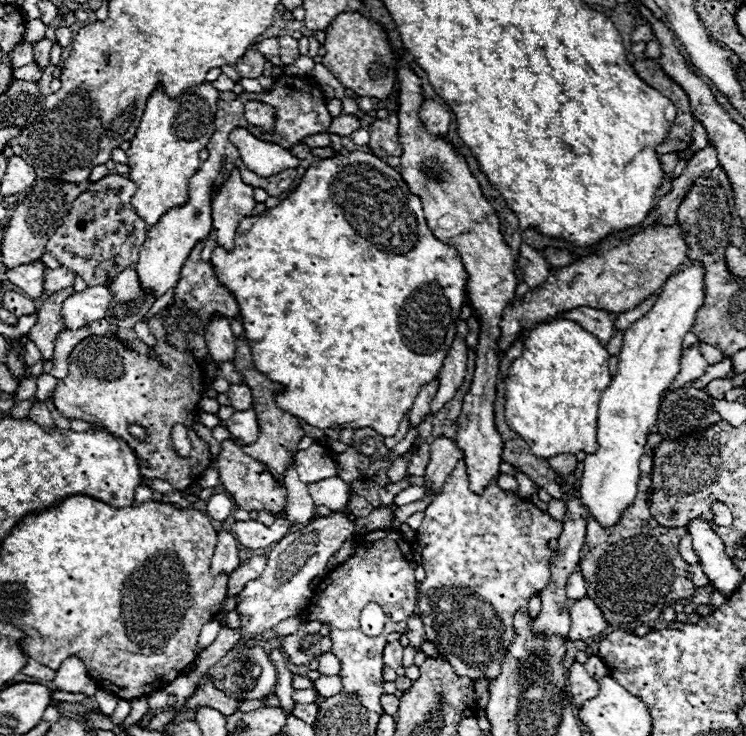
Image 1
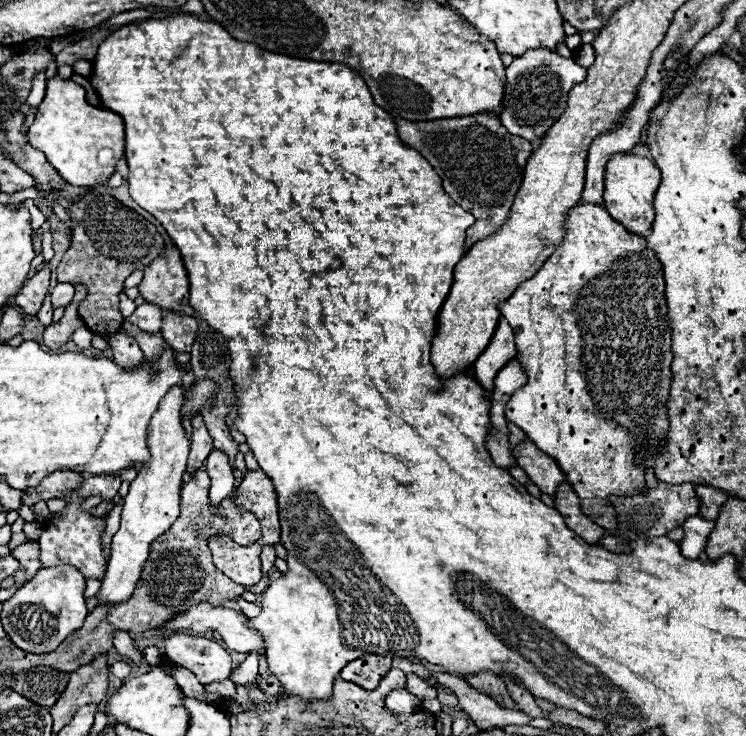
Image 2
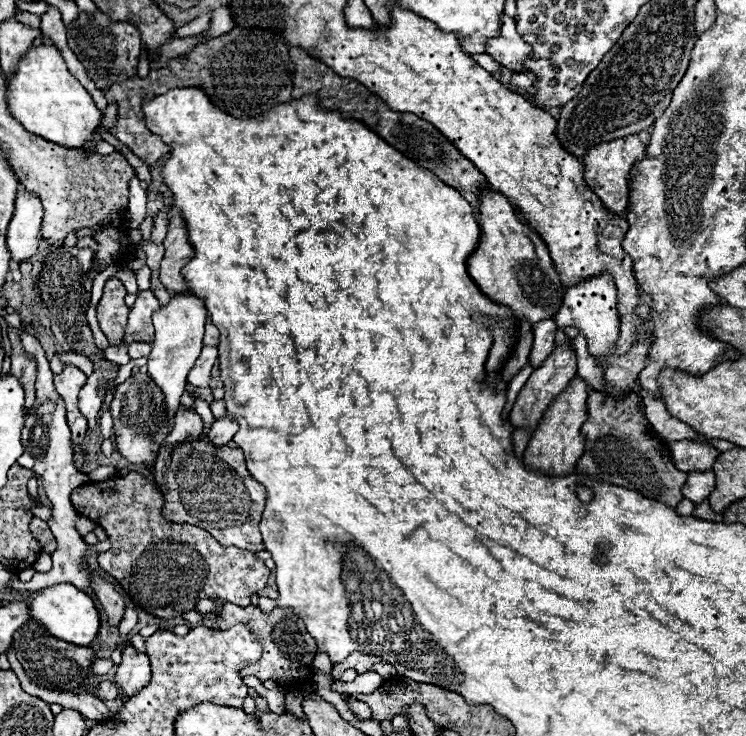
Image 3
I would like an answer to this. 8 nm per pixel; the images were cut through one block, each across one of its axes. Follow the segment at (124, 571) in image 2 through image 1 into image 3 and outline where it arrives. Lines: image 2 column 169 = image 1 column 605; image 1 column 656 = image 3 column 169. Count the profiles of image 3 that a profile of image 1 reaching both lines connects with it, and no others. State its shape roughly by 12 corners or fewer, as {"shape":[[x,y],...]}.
{"shape":[[192,292],[152,314],[148,374],[168,416],[200,356],[208,312]]}

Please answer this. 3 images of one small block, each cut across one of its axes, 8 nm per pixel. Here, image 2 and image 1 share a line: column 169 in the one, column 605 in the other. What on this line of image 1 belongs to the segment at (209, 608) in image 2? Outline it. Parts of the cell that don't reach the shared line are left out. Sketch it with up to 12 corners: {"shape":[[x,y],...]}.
{"shape":[[590,598],[570,608],[568,640],[586,640],[608,628]]}

